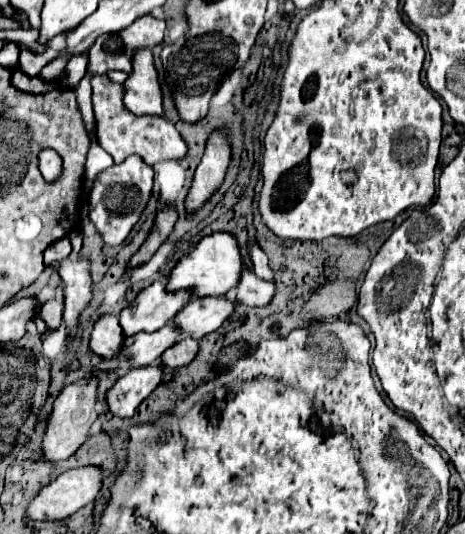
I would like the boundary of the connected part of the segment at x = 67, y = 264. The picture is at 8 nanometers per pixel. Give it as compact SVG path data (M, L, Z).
M63 258L57 266L57 272L65 286L65 310L63 320L67 324L67 330L73 332L77 326L77 318L81 310L91 300L91 274L89 274L89 260L87 258Z

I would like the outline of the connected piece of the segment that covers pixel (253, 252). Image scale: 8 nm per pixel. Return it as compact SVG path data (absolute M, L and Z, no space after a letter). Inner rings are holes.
M249 244L247 246L247 254L249 254L249 260L251 260L251 268L253 272L263 278L263 280L273 280L273 272L269 268L269 260L267 260L267 254L257 246L257 244Z

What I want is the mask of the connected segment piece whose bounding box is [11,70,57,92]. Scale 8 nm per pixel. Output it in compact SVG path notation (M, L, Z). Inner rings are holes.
M13 72L13 78L11 78L11 84L23 92L47 92L47 90L55 90L55 82L49 82L45 84L41 78L29 78L25 76L25 72Z

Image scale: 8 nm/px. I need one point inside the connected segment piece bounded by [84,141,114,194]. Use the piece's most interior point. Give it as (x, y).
(97, 160)

